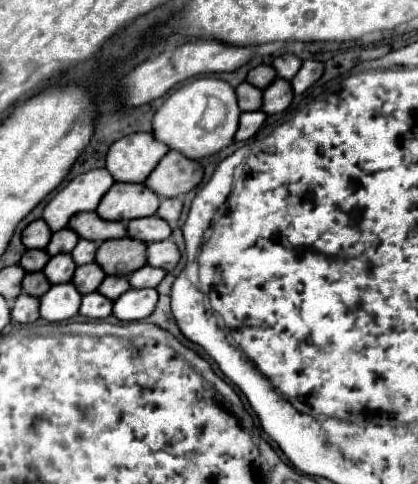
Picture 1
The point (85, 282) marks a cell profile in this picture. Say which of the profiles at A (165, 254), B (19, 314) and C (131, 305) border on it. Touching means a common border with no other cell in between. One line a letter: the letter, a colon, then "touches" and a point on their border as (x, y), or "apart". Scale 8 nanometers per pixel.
A: apart
B: apart
C: apart

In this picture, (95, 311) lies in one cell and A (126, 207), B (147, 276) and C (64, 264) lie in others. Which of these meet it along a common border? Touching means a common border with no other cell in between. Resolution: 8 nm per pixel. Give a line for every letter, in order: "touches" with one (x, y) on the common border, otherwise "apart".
A: apart
B: apart
C: apart

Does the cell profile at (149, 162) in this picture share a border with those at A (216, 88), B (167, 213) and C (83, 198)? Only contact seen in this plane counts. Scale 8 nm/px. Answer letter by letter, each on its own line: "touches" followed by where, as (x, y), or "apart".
A: touches (160, 142)
B: apart
C: touches (110, 174)

